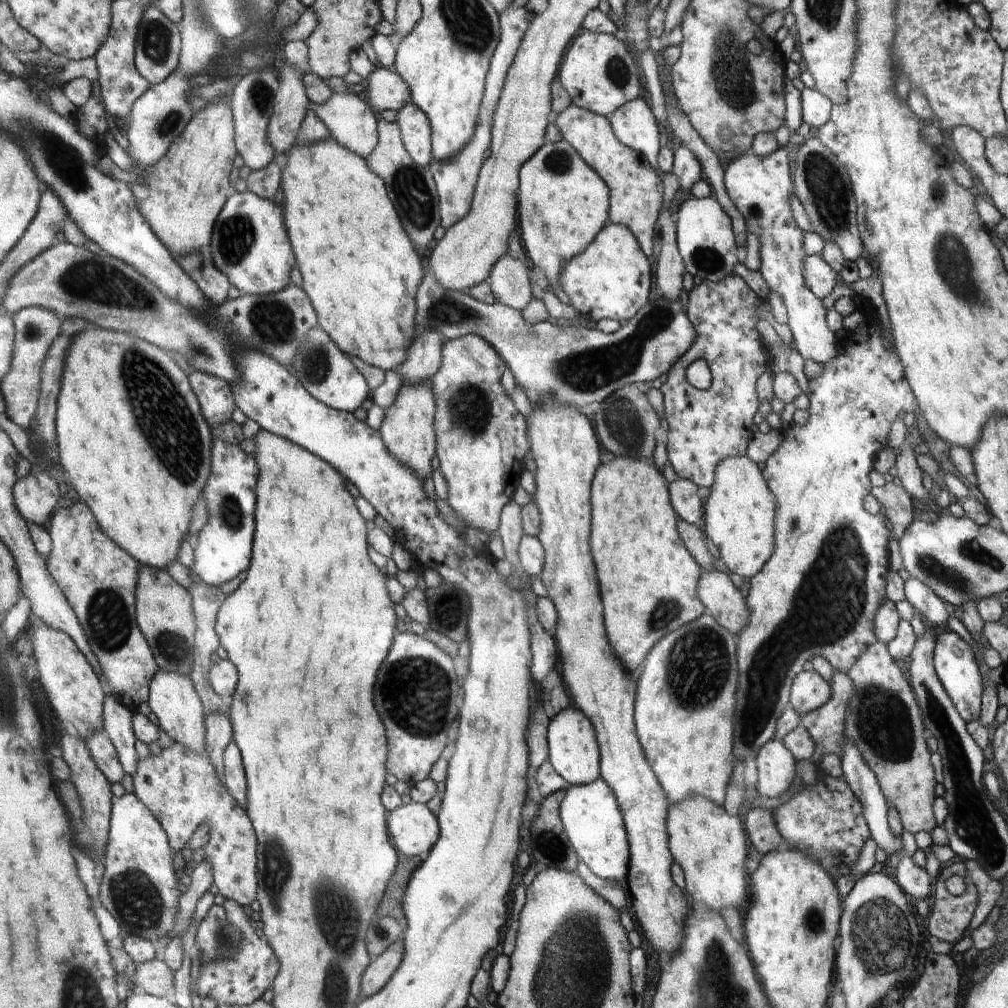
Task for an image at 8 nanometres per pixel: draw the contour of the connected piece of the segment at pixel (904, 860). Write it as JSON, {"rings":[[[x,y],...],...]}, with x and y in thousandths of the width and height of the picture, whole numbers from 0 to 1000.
{"rings":[[[894,850],[891,857],[889,871],[895,883],[909,893],[915,893],[925,899],[926,875],[922,873],[918,861],[907,858],[905,850]]]}

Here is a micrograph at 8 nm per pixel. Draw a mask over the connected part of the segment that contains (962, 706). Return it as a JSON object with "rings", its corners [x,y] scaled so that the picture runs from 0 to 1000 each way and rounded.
{"rings":[[[943,625],[932,627],[928,637],[926,661],[934,675],[935,682],[940,687],[950,709],[957,716],[968,715],[971,710],[972,694],[975,692],[974,687],[977,686],[976,677],[974,677],[974,671],[972,671],[970,661],[966,657],[966,649],[964,649],[962,641]]]}

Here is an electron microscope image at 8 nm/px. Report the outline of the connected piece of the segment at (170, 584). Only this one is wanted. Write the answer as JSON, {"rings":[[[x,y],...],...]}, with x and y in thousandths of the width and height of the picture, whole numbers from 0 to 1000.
{"rings":[[[141,560],[136,584],[136,611],[138,621],[152,643],[157,660],[163,666],[188,670],[193,661],[195,645],[195,611],[191,592],[187,584],[177,579],[165,564]]]}

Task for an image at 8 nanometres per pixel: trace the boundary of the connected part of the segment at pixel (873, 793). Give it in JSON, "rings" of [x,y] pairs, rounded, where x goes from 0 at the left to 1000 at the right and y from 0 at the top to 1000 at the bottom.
{"rings":[[[839,728],[834,755],[835,768],[837,769],[836,774],[842,778],[843,785],[850,790],[851,795],[857,802],[857,810],[861,813],[862,823],[865,825],[865,831],[869,835],[870,840],[876,842],[881,849],[891,846],[895,842],[896,831],[895,829],[888,829],[883,824],[882,816],[880,815],[882,800],[879,797],[878,791],[875,789],[865,764],[859,759],[854,747],[847,741],[847,738],[842,736]]]}

